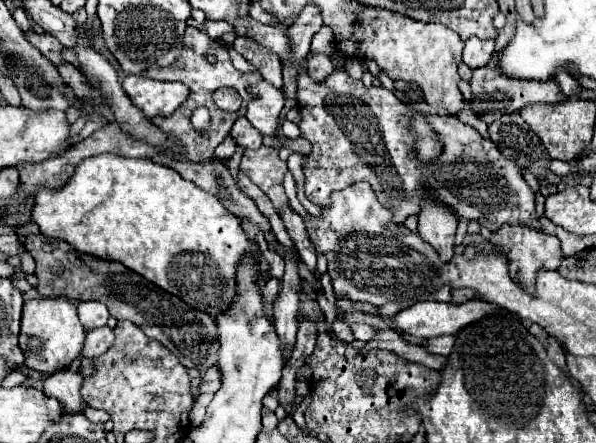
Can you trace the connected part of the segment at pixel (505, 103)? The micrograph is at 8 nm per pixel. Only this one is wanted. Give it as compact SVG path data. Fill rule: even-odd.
M496 56L488 62L484 68L476 68L474 76L470 80L472 84L472 102L468 104L478 118L482 118L486 124L492 124L494 120L500 118L500 112L516 112L524 108L526 104L532 102L560 102L566 96L560 92L556 80L546 80L546 82L536 82L536 80L514 80L496 70Z

